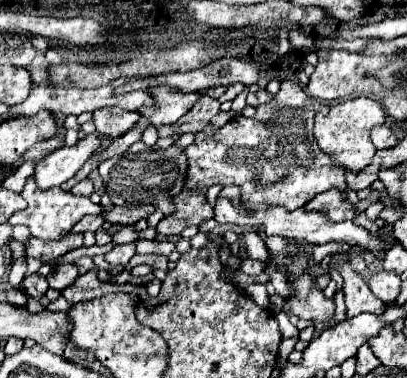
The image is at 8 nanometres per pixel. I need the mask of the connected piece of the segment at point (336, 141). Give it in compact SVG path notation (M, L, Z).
M353 98L353 100L343 100L335 106L331 106L329 114L315 114L315 128L313 134L317 138L317 144L321 146L321 150L325 154L331 156L331 160L335 164L339 164L341 168L347 168L351 172L361 172L367 164L371 164L371 158L375 154L375 146L371 144L369 138L369 130L377 124L385 122L385 112L381 108L381 104L373 98Z

